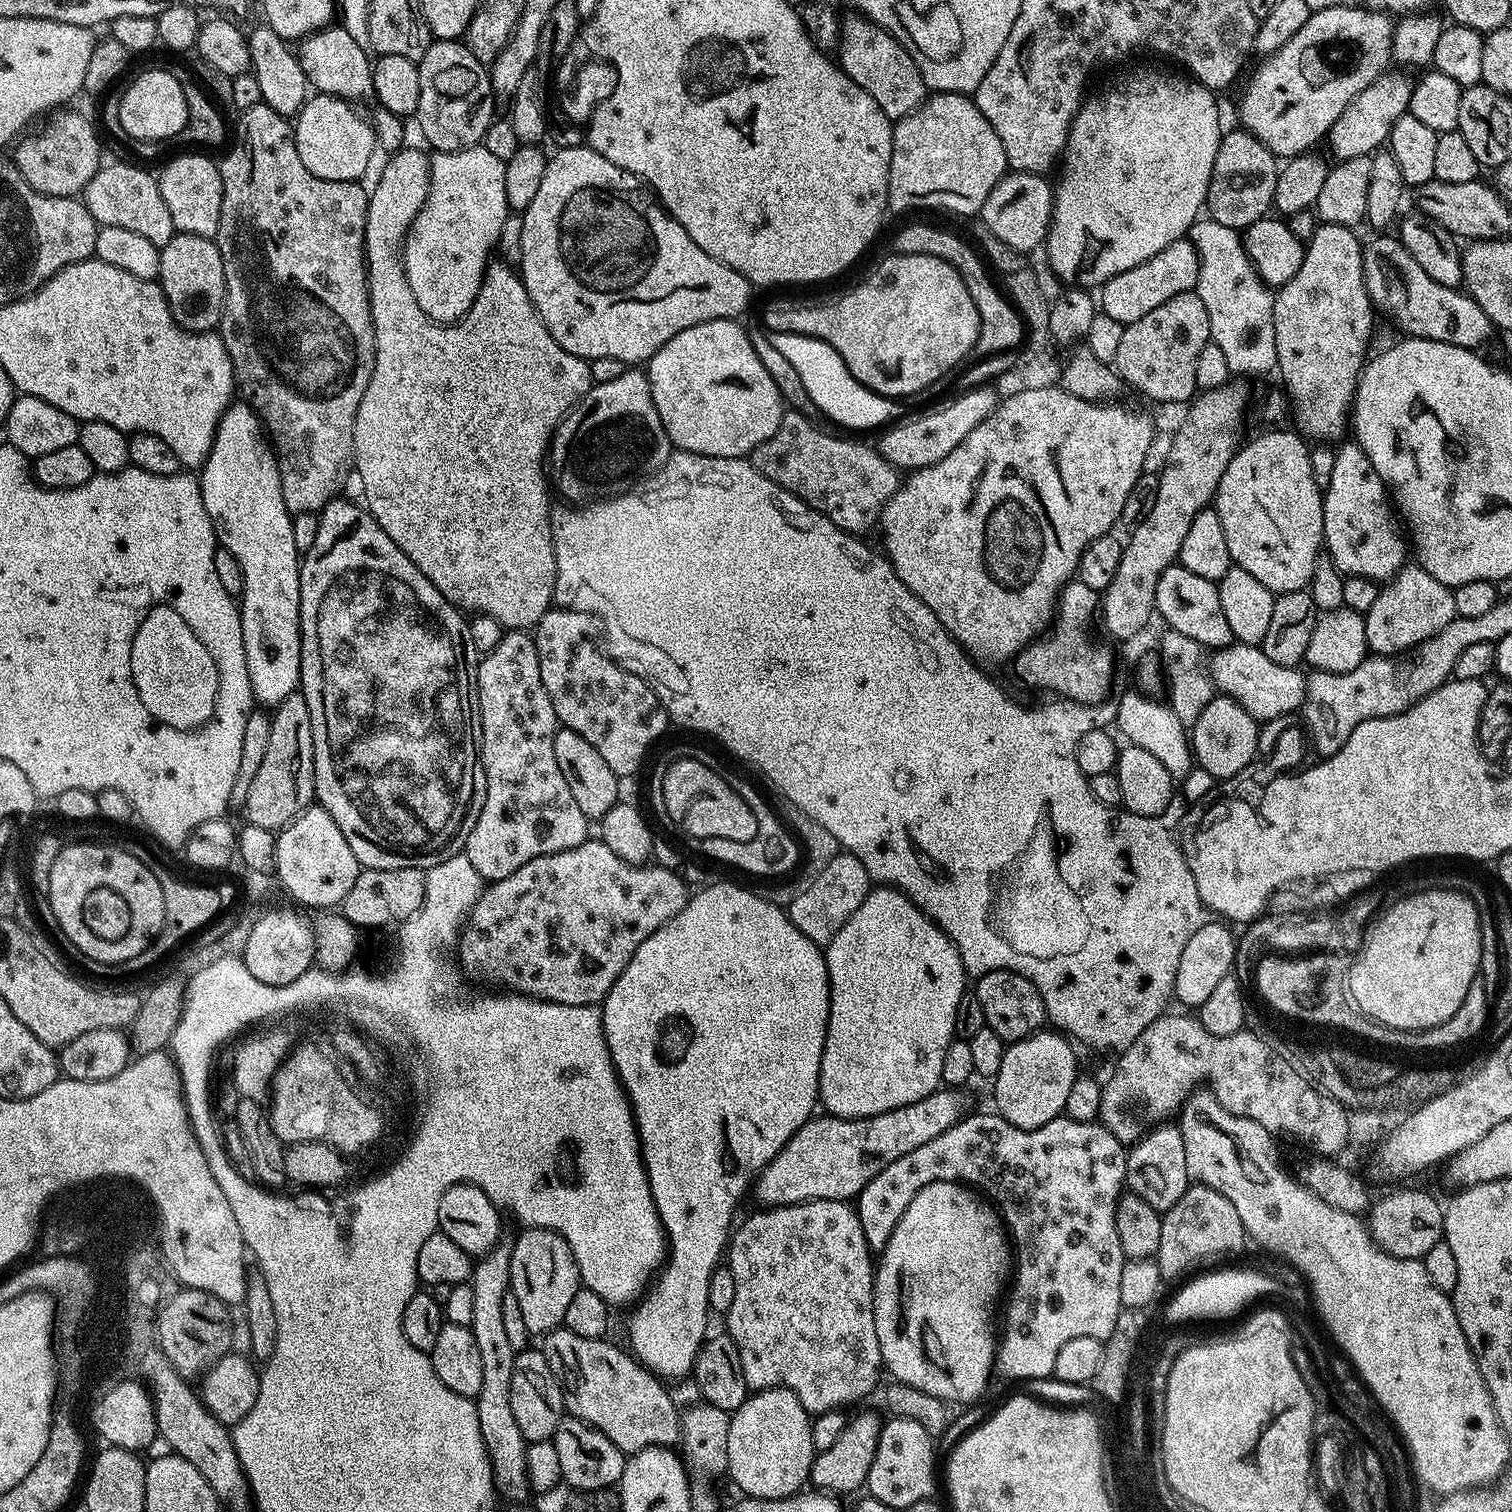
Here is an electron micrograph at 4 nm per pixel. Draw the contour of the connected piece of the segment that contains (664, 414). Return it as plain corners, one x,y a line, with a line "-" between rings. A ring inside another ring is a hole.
735,319
711,320
710,322
702,322
698,326
690,326
686,330
682,330
682,334
674,334
674,338
670,338
670,342
666,342
666,346
662,346
662,350
655,352
652,359
647,361
646,375
650,382
654,406
658,410
658,418
662,418
662,426
666,430
666,434
679,451
693,452
703,456
739,456
744,458
751,454
759,444
766,442
766,438
770,438
770,434
774,434
774,430
778,430
778,426
782,422
786,405
784,405
783,398
780,397
780,388
776,385
771,370
764,365
763,358
756,353
751,338
736,323

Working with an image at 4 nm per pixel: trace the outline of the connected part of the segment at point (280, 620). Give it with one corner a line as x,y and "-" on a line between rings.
233,402
224,409
219,426
216,427
216,437
212,443
212,449
207,460
204,461
198,472
200,489
202,490
202,502
206,506
206,514
210,514
212,525
216,531
216,539
219,547
230,550
234,558
238,558
238,566
242,566
244,575
244,594
239,601
240,621
242,622
242,646
246,654
246,670
250,674
250,686
252,687
252,699
257,705
275,706
281,704
287,696
299,689
300,686
300,561
301,553
294,546
294,530
292,529
293,513
289,512
286,502
282,498
282,486
280,485
280,471
276,465
276,453
264,431
259,416
247,402

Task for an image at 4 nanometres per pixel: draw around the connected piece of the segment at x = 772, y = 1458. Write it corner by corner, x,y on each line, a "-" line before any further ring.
767,1388
761,1392
753,1391
748,1399
742,1402
742,1406
738,1406
736,1412
731,1413
731,1420
729,1422
729,1438
727,1439
726,1450
729,1454
727,1475
732,1475
732,1480
741,1488
745,1497
753,1500
781,1500
787,1496
794,1496
801,1491
809,1483
812,1475
812,1460
817,1456
816,1447
812,1441
812,1420
810,1414
802,1406
802,1402
798,1402
798,1398
785,1388

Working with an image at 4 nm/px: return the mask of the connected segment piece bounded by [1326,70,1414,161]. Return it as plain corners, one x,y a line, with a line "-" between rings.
1400,70
1392,71
1384,71
1378,79
1370,82
1370,86
1366,86
1366,90
1362,90
1362,94
1358,94
1354,102
1342,110
1342,114
1338,114
1326,137
1326,144
1332,147
1337,161
1372,156
1377,150
1383,149
1387,145
1388,135
1392,133
1394,122
1398,122
1398,118
1402,118
1402,114
1408,111
1413,77
1408,77
1411,75

